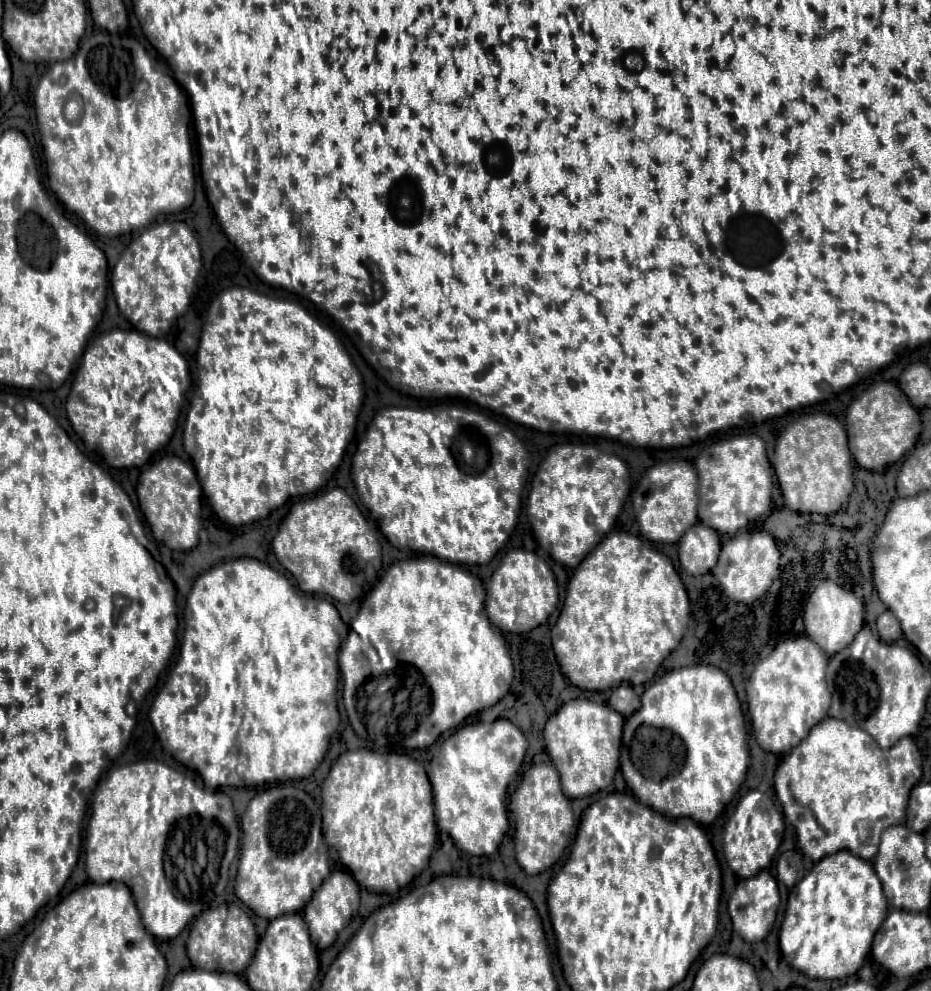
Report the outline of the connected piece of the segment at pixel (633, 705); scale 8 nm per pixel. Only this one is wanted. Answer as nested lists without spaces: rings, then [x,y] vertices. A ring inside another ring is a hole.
[[[623,683],[623,685],[619,685],[611,693],[609,707],[613,707],[615,711],[619,711],[623,717],[629,717],[629,715],[633,715],[633,711],[637,711],[641,707],[641,699],[635,695],[635,691],[631,689],[631,685]]]

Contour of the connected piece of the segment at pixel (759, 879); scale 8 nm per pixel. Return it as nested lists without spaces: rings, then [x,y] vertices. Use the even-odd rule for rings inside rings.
[[[761,871],[753,879],[741,879],[737,883],[737,889],[733,893],[733,899],[729,899],[729,915],[733,921],[733,929],[745,939],[745,941],[763,941],[767,933],[771,931],[777,910],[779,908],[779,889],[777,881],[767,873]]]

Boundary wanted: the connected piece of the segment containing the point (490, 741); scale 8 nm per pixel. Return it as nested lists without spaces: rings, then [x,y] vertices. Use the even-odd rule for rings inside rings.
[[[497,719],[493,723],[473,723],[459,727],[440,745],[439,752],[426,763],[426,773],[432,786],[437,828],[451,835],[457,849],[471,855],[491,855],[497,851],[505,831],[509,829],[507,807],[505,807],[507,787],[517,777],[525,751],[527,751],[527,741],[519,731],[519,727],[515,727],[509,719]]]

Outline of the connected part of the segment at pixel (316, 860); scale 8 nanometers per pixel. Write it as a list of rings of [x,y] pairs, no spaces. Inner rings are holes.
[[[291,785],[271,787],[249,801],[241,817],[241,831],[241,857],[235,879],[237,899],[265,919],[303,911],[309,895],[331,873],[321,833],[321,811],[315,801]]]

